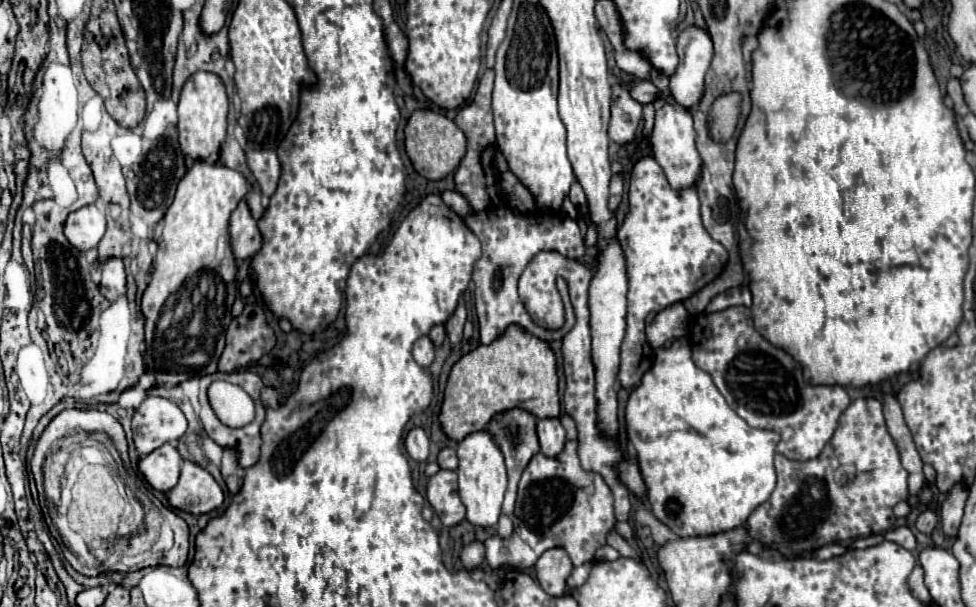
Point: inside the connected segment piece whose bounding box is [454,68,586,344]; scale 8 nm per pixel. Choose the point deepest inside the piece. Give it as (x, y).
(508, 242)

